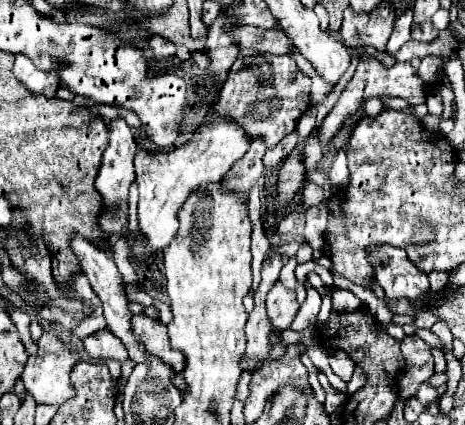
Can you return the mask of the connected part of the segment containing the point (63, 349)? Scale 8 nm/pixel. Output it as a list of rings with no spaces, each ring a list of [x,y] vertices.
[[[45,331],[37,345],[39,345],[39,353],[27,359],[21,379],[25,383],[25,389],[35,397],[37,403],[61,407],[65,401],[75,397],[75,387],[69,377],[71,377],[75,363],[81,359],[81,355],[75,347],[67,345],[57,331]]]

